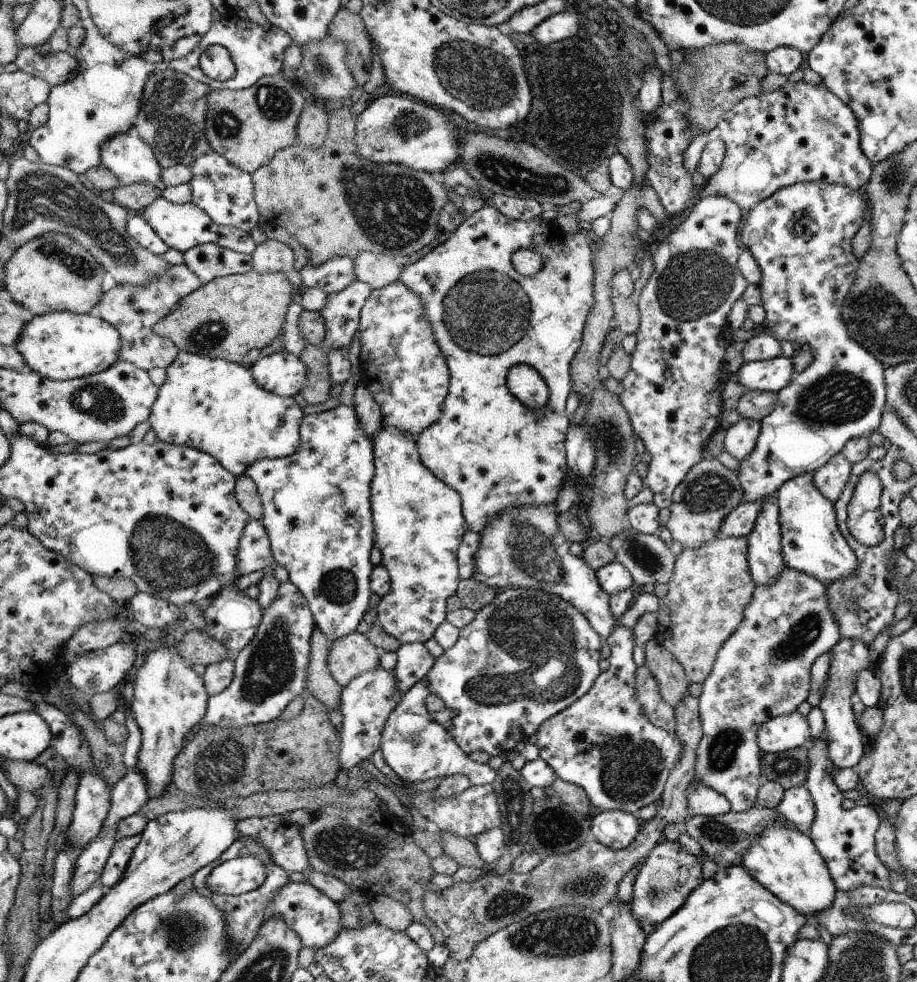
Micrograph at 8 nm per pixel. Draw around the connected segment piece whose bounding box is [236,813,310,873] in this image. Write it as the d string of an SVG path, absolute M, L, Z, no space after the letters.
M290 814L251 817L238 824L239 838L254 838L262 844L274 862L288 872L304 872L310 868L300 827L290 819Z

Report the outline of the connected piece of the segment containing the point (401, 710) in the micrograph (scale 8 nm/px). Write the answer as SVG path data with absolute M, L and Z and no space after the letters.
M422 679L400 698L396 709L383 730L380 750L386 764L396 772L401 782L424 782L434 778L445 778L454 774L464 774L470 780L471 786L492 784L498 771L488 764L477 763L462 752L448 729L432 719L430 712L424 706L425 697L430 694L426 686L429 680Z

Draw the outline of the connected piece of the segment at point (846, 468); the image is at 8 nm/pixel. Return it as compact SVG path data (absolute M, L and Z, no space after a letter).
M840 453L812 474L812 478L814 478L812 482L816 485L816 488L819 488L820 492L823 492L823 495L827 496L833 505L838 502L846 482L850 480L851 466L850 462L844 458L844 454Z

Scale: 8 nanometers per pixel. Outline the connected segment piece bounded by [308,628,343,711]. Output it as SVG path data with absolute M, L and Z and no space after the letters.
M315 628L314 635L311 637L311 644L312 662L311 667L308 668L309 694L318 698L328 711L338 710L343 688L340 688L336 680L332 679L327 668L327 657L332 643L320 632L320 628Z

